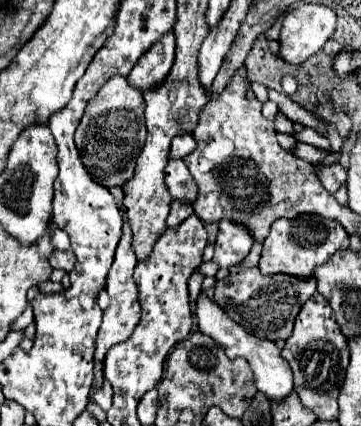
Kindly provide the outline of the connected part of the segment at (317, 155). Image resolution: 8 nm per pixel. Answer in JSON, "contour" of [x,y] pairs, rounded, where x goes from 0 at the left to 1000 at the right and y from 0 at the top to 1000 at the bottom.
{"contour":[[[825,333],[820,350],[809,359],[856,383],[881,383],[909,362],[900,352],[834,333]]]}

